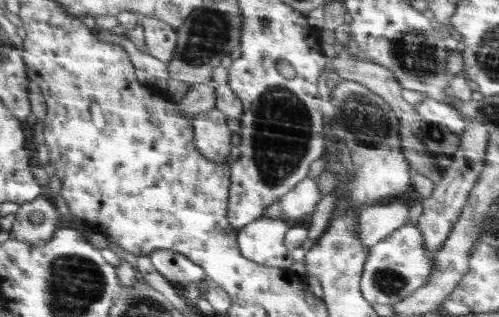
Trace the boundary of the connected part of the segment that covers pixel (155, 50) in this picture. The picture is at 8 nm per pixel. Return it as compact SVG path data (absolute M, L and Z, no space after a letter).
M141 17L140 23L144 27L145 52L167 63L177 44L176 30L158 18Z

